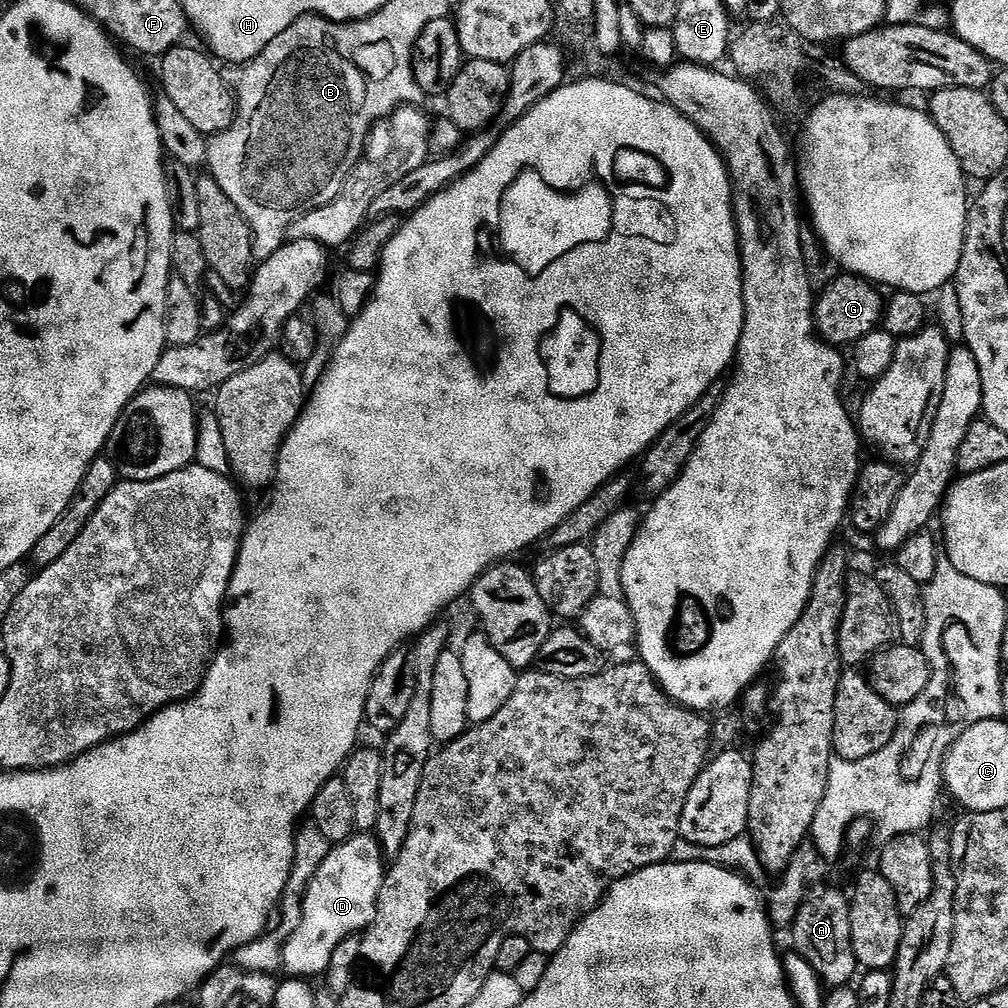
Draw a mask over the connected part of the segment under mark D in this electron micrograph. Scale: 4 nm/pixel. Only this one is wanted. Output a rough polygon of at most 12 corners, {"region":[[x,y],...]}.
{"region":[[351,836],[307,881],[282,944],[289,977],[323,977],[376,918],[380,841]]}

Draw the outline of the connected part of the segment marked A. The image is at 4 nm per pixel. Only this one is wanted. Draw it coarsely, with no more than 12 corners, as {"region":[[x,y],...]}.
{"region":[[813,887],[790,924],[829,989],[858,965],[849,897]]}

